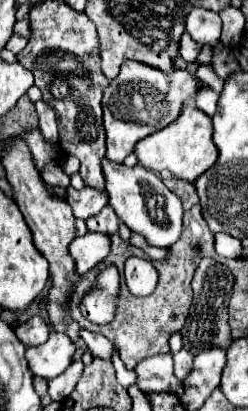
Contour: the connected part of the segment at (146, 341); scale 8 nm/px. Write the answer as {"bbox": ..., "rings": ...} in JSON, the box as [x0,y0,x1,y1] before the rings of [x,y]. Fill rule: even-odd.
{"bbox":[70,181,224,367],"rings":[[[164,181],[166,187],[176,193],[180,199],[182,199],[182,205],[184,205],[184,229],[182,229],[182,237],[172,245],[172,255],[166,259],[166,261],[152,261],[158,275],[160,275],[160,281],[158,281],[158,289],[150,295],[150,297],[134,297],[128,287],[126,286],[123,278],[123,264],[130,257],[130,243],[124,243],[118,233],[110,235],[112,237],[112,251],[110,255],[104,259],[104,263],[96,265],[94,267],[94,273],[88,275],[74,287],[74,293],[72,293],[72,301],[70,301],[70,315],[78,321],[78,325],[82,329],[90,329],[90,331],[96,331],[96,333],[102,333],[104,337],[112,339],[114,345],[116,345],[120,359],[124,361],[126,367],[134,367],[140,359],[144,357],[150,357],[150,355],[158,355],[158,353],[168,353],[170,347],[168,347],[168,337],[182,329],[184,327],[184,321],[188,317],[188,309],[192,305],[192,277],[194,277],[194,271],[198,267],[198,263],[204,259],[204,257],[212,257],[216,261],[224,261],[216,251],[214,251],[214,235],[212,231],[208,229],[202,213],[200,213],[200,201],[198,201],[198,193],[194,189],[192,183],[188,181]],[[108,265],[116,265],[121,275],[120,293],[118,295],[118,309],[116,309],[116,317],[112,323],[108,325],[96,325],[92,321],[88,321],[82,311],[80,311],[80,303],[84,299],[84,295],[90,291],[92,283],[94,283],[94,275],[98,275],[102,269],[106,269]]]}

